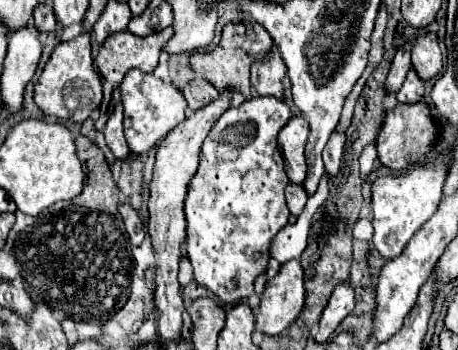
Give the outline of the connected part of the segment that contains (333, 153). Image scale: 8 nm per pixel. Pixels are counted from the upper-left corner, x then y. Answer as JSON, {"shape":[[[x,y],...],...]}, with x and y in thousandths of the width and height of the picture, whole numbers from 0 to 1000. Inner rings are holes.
{"shape":[[[727,377],[727,394],[718,394],[710,429],[705,429],[705,463],[710,463],[710,497],[727,520],[745,486],[745,440],[749,440],[753,383]]]}

